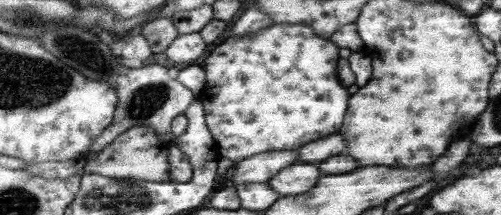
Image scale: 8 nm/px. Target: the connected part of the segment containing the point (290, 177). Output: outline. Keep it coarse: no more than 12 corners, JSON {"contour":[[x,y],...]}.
{"contour":[[294,163],[268,184],[279,196],[312,190],[320,172],[316,166]]}

